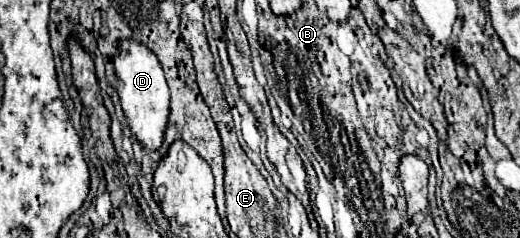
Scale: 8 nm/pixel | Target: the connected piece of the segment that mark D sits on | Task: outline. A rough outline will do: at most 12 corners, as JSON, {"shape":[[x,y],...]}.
{"shape":[[117,43],[119,101],[135,139],[161,147],[169,87],[147,45]]}

